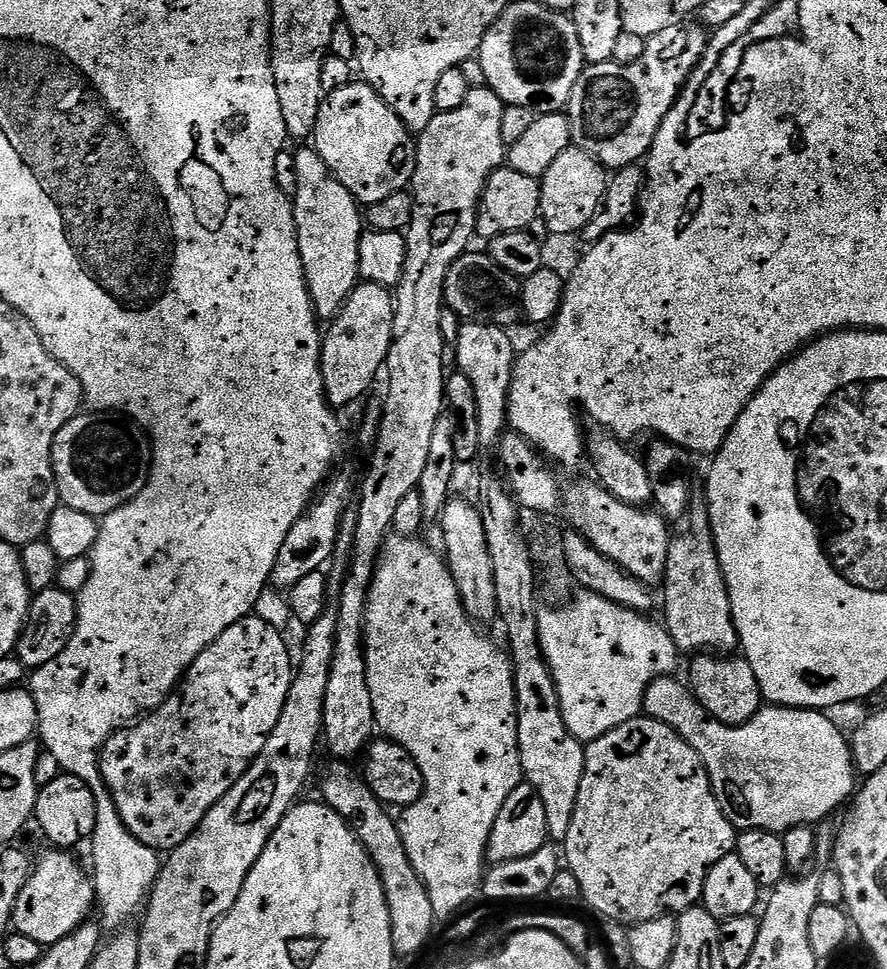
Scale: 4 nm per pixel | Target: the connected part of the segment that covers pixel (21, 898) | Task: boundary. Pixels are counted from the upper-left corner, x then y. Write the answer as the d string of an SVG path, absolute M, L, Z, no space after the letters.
M49 850L35 861L28 881L18 894L16 909L12 911L15 931L34 938L34 942L51 946L77 932L89 919L96 904L94 880L87 871L80 869L78 861L64 850Z

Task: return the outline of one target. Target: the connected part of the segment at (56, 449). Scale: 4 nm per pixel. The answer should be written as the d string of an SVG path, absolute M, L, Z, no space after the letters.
M84 410L66 422L62 430L58 430L52 447L52 465L61 505L70 510L82 510L82 514L103 518L122 505L129 504L146 486L148 474L152 471L152 445L145 429L135 420L111 410Z

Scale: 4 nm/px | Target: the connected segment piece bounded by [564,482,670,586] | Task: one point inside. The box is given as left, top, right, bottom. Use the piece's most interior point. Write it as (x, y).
(636, 540)

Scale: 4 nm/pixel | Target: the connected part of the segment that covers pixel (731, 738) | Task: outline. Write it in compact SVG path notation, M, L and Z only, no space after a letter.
M675 675L663 676L653 682L644 695L643 715L670 726L703 758L712 793L733 828L783 834L800 825L816 826L835 808L843 809L849 797L857 791L858 773L852 762L849 741L828 714L811 708L764 706L745 724L723 724L700 705L683 679L676 679Z

